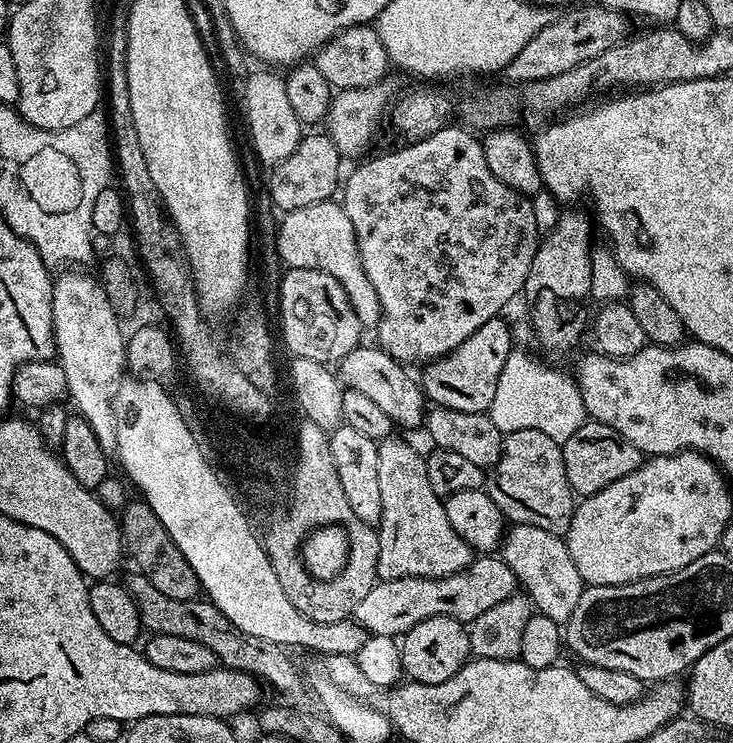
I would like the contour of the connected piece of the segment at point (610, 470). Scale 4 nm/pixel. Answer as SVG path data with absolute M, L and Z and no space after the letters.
M594 419L585 420L570 438L562 442L566 478L570 482L573 493L577 497L593 496L598 490L606 490L610 482L618 482L618 478L626 478L634 470L638 470L646 457L643 452L630 442L630 438L622 438L618 430L606 426Z

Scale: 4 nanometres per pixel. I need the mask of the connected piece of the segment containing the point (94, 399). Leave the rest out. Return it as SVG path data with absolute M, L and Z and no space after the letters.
M64 270L52 281L52 329L56 343L55 359L66 374L68 387L67 399L72 400L71 407L86 422L90 422L90 430L98 434L98 442L102 448L115 453L117 448L118 426L112 399L116 393L116 385L120 383L126 372L126 332L120 329L118 309L110 302L104 285L88 270Z

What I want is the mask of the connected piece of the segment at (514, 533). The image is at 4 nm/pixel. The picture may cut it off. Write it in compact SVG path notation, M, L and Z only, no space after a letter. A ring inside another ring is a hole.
M512 524L502 541L502 559L514 570L517 585L531 600L535 611L546 618L554 618L558 625L567 625L586 587L578 574L578 566L574 566L574 558L570 558L567 543L546 530L538 530L538 526Z

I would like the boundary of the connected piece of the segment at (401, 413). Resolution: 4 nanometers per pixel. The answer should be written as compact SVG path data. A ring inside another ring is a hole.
M358 346L350 350L338 361L338 375L341 385L359 390L366 394L366 398L381 408L386 418L390 418L397 429L400 428L420 428L424 423L426 415L426 397L423 387L411 376L409 369L400 361L379 346L364 348Z

